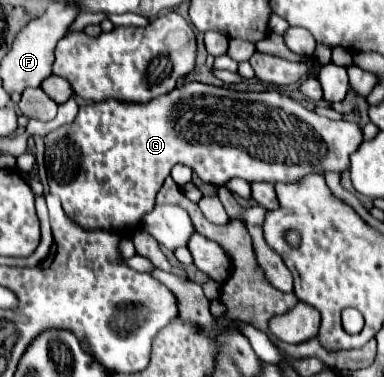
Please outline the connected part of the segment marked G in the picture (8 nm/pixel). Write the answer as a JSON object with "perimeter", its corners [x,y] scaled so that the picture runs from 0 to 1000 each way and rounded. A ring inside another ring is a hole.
{"perimeter":[[[479,220],[385,273],[266,268],[208,284],[203,310],[115,363],[125,496],[151,517],[182,581],[219,607],[276,607],[328,623],[365,607],[370,570],[401,549],[406,512],[453,438],[484,438],[531,485],[583,491],[604,469],[693,485],[771,485],[802,459],[896,454],[906,416],[943,385],[943,337],[911,321],[865,321],[802,294],[776,268],[724,247],[630,247],[531,220]]]}

